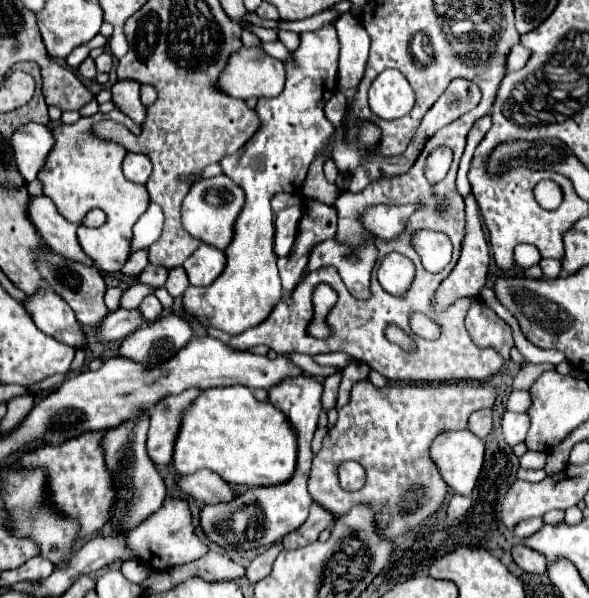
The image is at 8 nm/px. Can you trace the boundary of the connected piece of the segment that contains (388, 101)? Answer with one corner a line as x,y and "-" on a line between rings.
383,70
373,80
368,91
368,103
373,114
383,120
395,120
411,112
415,92
407,78
397,70

